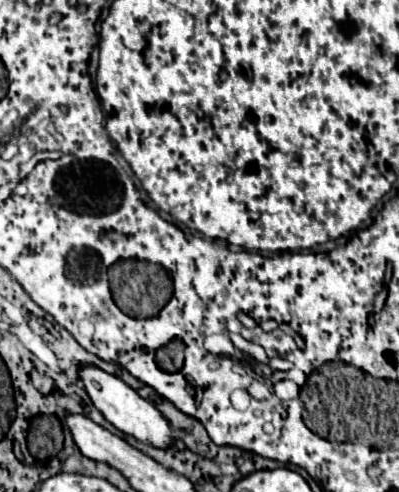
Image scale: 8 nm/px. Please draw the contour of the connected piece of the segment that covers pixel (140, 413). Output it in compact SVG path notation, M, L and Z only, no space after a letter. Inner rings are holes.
M83 364L79 366L79 380L83 382L83 388L87 392L87 396L91 398L93 406L105 416L105 420L109 420L119 432L127 434L127 436L133 436L137 438L139 442L149 442L157 448L167 448L171 446L173 438L169 434L169 424L167 420L159 414L159 410L149 404L147 400L143 400L131 386L127 386L123 380L119 380L117 376L113 374L107 374L103 372L101 368L97 366L89 366L89 364Z

